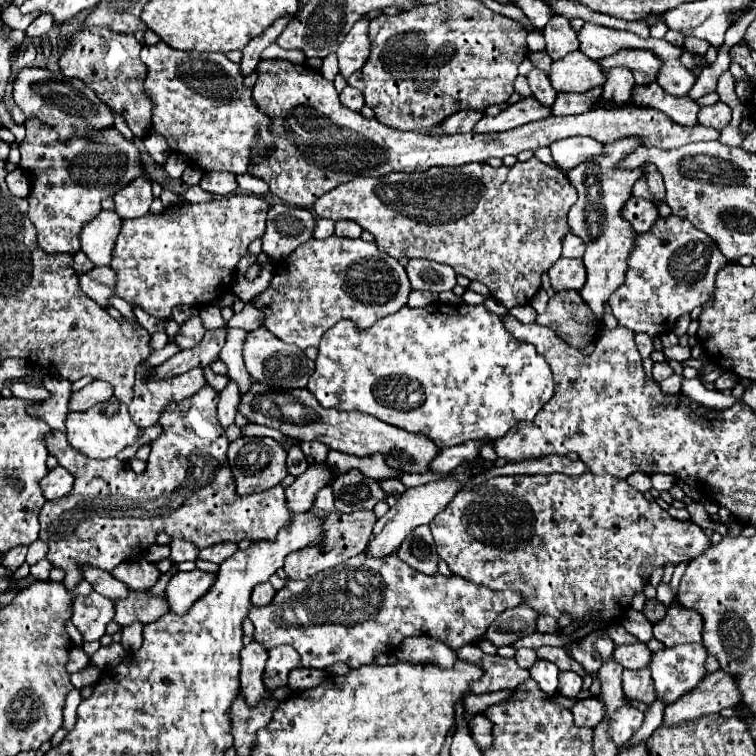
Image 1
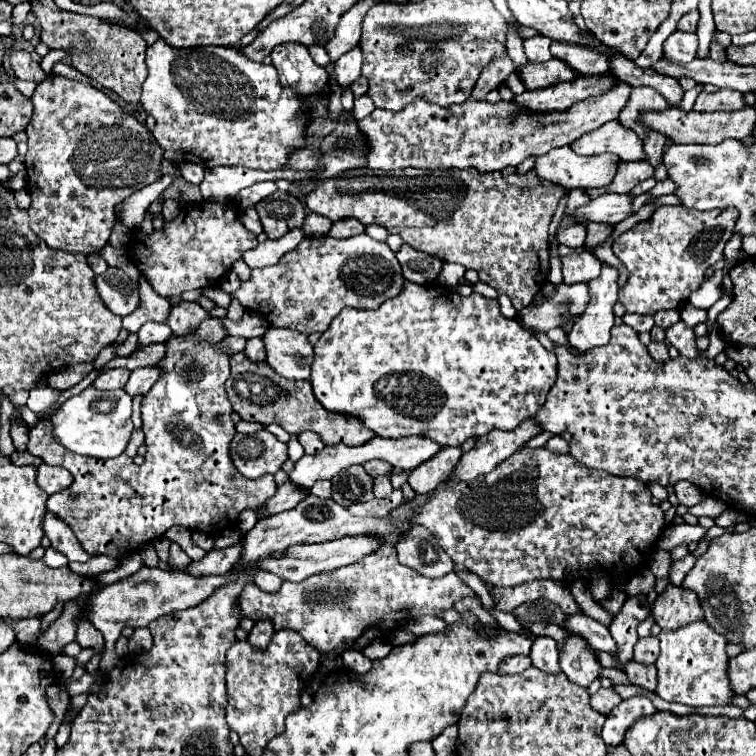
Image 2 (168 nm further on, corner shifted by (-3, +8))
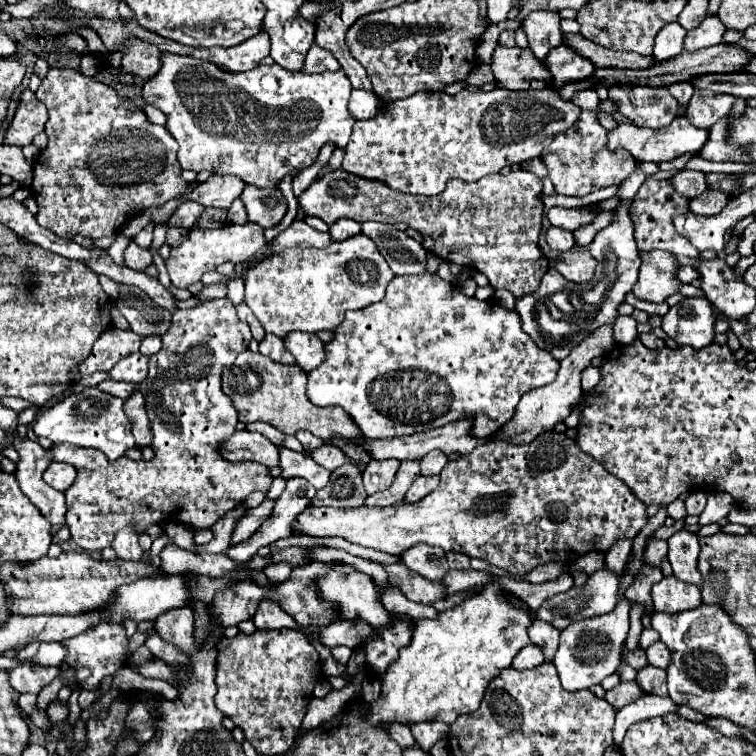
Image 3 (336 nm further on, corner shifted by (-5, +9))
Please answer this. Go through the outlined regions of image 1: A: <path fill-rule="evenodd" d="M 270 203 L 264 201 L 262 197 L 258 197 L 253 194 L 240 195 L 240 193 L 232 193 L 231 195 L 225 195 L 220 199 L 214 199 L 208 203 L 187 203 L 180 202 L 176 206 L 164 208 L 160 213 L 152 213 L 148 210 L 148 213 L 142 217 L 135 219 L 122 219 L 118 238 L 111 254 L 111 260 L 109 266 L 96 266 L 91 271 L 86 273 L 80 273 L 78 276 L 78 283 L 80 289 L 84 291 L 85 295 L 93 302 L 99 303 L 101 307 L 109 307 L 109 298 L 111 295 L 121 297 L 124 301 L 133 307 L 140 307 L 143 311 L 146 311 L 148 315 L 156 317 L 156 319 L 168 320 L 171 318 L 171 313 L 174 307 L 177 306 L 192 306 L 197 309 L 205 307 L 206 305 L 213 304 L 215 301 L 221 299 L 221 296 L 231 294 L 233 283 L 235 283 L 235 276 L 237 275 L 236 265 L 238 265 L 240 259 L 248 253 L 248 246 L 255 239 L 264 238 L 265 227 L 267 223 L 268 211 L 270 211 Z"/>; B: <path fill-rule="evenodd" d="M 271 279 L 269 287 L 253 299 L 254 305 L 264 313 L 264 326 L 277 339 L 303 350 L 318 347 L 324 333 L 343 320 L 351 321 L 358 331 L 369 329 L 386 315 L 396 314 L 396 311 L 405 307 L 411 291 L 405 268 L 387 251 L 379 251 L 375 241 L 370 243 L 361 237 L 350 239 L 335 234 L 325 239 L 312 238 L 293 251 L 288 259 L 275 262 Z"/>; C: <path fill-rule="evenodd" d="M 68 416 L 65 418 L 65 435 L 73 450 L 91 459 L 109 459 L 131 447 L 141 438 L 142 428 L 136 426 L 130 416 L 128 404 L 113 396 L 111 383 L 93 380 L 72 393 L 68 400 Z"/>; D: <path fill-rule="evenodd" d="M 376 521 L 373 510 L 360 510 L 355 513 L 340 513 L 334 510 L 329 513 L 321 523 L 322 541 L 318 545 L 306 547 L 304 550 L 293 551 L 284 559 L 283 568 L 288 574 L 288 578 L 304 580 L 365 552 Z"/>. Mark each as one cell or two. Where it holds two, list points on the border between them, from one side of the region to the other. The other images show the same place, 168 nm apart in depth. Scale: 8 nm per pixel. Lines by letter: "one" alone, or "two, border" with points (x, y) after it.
A: two, border (109, 265), (115, 275), (113, 293)
B: one
C: two, border (113, 396), (97, 402), (86, 410), (69, 412)
D: one

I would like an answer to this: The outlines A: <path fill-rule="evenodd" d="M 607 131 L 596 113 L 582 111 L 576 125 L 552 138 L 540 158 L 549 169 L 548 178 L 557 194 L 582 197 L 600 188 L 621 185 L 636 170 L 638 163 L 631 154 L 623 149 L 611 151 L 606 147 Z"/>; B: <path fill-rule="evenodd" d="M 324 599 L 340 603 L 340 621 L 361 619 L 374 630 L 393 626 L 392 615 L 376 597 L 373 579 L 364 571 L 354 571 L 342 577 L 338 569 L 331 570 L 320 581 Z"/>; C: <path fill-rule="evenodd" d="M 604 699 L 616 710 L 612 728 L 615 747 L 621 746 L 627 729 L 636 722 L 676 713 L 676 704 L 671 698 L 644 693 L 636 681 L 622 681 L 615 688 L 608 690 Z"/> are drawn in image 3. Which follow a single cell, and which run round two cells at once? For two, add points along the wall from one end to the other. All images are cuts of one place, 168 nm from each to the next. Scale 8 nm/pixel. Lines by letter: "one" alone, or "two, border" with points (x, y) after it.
A: one
B: one
C: two, border (643, 693), (629, 702), (616, 710)

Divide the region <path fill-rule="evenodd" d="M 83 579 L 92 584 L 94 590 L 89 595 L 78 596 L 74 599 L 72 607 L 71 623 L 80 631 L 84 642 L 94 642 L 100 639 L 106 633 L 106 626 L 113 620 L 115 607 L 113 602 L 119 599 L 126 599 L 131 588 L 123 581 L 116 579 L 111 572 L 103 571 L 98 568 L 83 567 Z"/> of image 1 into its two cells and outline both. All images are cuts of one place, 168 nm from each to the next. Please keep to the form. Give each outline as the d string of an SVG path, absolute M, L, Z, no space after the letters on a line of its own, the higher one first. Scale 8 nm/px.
M83 567L83 579L94 587L93 591L104 595L108 600L115 602L119 599L126 599L131 588L123 581L116 579L111 572L103 571L98 568Z
M93 591L74 599L71 623L80 631L84 642L94 642L106 633L106 626L114 614L112 600Z

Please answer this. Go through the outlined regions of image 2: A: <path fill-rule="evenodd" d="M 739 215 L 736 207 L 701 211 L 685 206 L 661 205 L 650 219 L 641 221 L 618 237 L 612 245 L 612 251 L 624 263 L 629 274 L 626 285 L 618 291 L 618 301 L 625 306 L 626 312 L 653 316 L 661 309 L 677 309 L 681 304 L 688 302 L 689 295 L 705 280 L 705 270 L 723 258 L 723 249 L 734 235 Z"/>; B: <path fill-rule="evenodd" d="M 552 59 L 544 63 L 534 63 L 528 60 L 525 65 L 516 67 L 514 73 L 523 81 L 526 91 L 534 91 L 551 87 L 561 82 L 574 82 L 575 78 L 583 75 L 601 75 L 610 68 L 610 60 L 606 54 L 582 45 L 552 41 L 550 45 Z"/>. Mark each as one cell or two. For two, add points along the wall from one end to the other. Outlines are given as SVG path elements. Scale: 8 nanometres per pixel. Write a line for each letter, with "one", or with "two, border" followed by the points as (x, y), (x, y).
A: one
B: two, border (552, 58), (561, 59), (578, 75)

